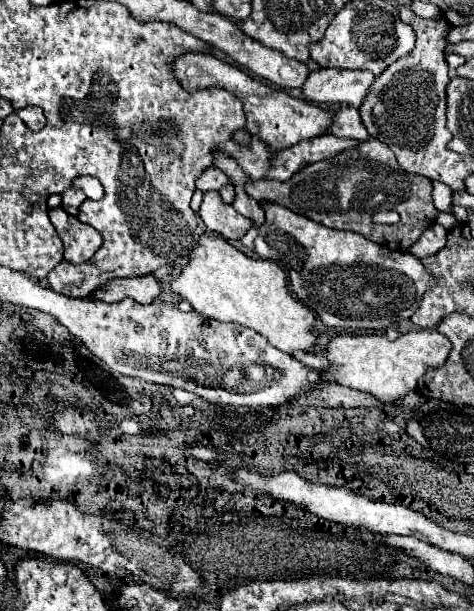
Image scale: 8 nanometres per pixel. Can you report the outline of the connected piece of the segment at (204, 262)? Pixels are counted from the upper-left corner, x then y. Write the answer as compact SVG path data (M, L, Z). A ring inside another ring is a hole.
M219 234L199 236L197 246L189 252L187 266L181 274L173 276L171 290L191 302L197 312L219 322L247 326L265 336L271 346L287 354L307 352L315 344L315 334L311 332L315 316L291 294L285 272L271 260L243 254Z

